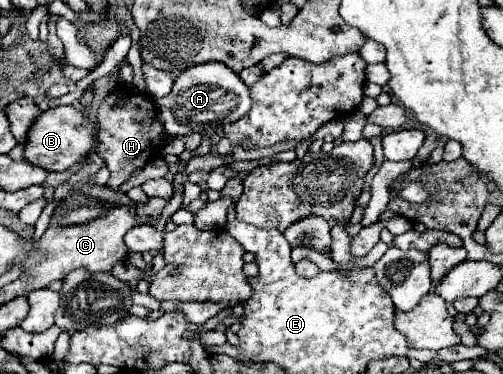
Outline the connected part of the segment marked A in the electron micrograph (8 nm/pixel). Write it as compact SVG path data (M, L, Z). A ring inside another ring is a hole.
M215 61L215 63L199 63L183 69L175 79L171 93L163 99L157 99L155 103L167 133L171 137L183 137L193 131L203 133L207 129L219 127L219 123L227 125L241 119L241 115L245 115L251 107L251 97L241 77L223 63Z

